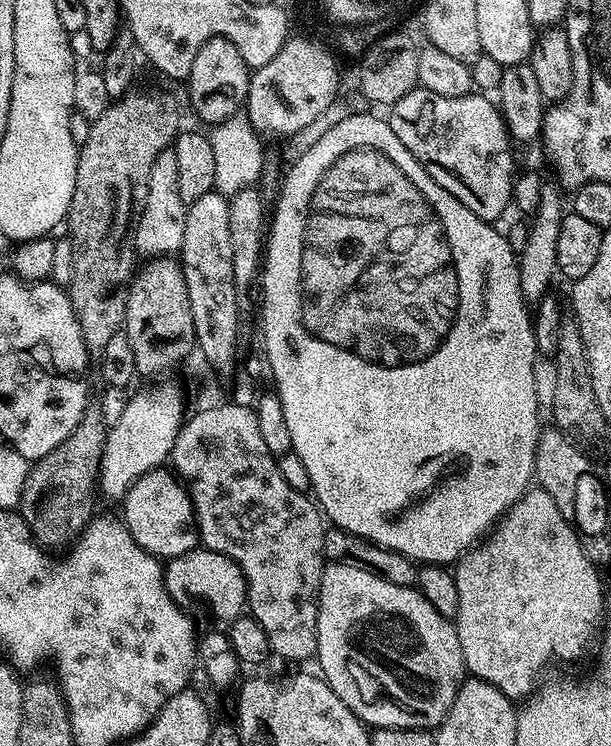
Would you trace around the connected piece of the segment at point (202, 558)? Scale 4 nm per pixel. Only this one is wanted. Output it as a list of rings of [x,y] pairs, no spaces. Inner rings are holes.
[[[203,546],[192,548],[186,554],[171,557],[164,568],[164,587],[173,594],[189,592],[201,596],[212,607],[212,612],[220,620],[237,620],[245,611],[248,598],[248,582],[244,571],[228,556]]]

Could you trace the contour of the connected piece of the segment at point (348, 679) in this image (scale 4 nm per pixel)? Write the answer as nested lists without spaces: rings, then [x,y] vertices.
[[[325,563],[324,573],[320,575],[320,598],[316,602],[316,655],[315,659],[320,660],[319,675],[346,702],[346,706],[365,725],[373,729],[378,728],[419,728],[421,730],[435,730],[440,727],[440,723],[446,718],[454,698],[458,694],[460,685],[466,676],[464,659],[462,658],[462,646],[458,642],[455,623],[449,617],[438,614],[430,602],[426,602],[424,595],[419,588],[413,586],[398,586],[394,582],[386,582],[376,572],[371,572],[368,568],[359,568],[349,564]]]

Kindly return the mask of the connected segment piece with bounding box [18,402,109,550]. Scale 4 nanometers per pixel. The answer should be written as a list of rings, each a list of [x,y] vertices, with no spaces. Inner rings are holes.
[[[89,403],[78,426],[50,454],[35,461],[28,469],[28,477],[20,495],[18,511],[28,523],[32,538],[45,549],[71,545],[93,519],[92,507],[98,497],[100,463],[104,443],[108,437],[99,403]]]

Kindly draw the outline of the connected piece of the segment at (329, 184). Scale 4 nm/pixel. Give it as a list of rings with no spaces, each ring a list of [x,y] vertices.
[[[356,148],[352,152],[342,154],[342,158],[338,158],[338,162],[330,166],[330,170],[326,170],[322,182],[318,182],[306,222],[299,295],[300,321],[303,322],[305,330],[312,336],[325,340],[327,344],[344,348],[363,360],[369,360],[372,364],[382,364],[385,368],[418,364],[427,356],[431,356],[447,336],[456,318],[456,270],[452,267],[452,252],[448,248],[448,242],[440,231],[439,223],[433,222],[435,220],[434,210],[426,202],[418,186],[414,186],[414,182],[410,182],[410,178],[406,178],[406,174],[402,174],[402,170],[398,170],[398,166],[390,162],[390,158],[386,158],[386,154],[373,148]]]

